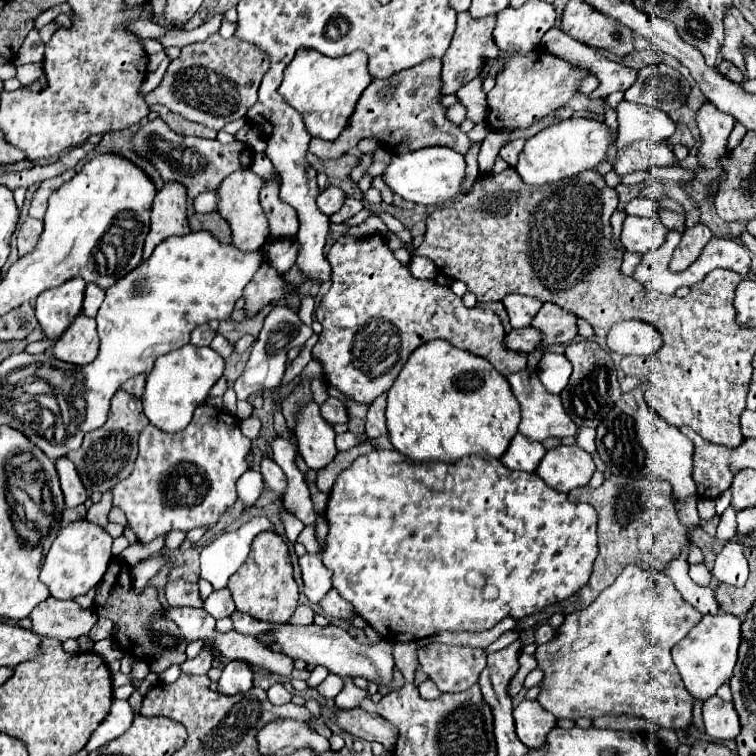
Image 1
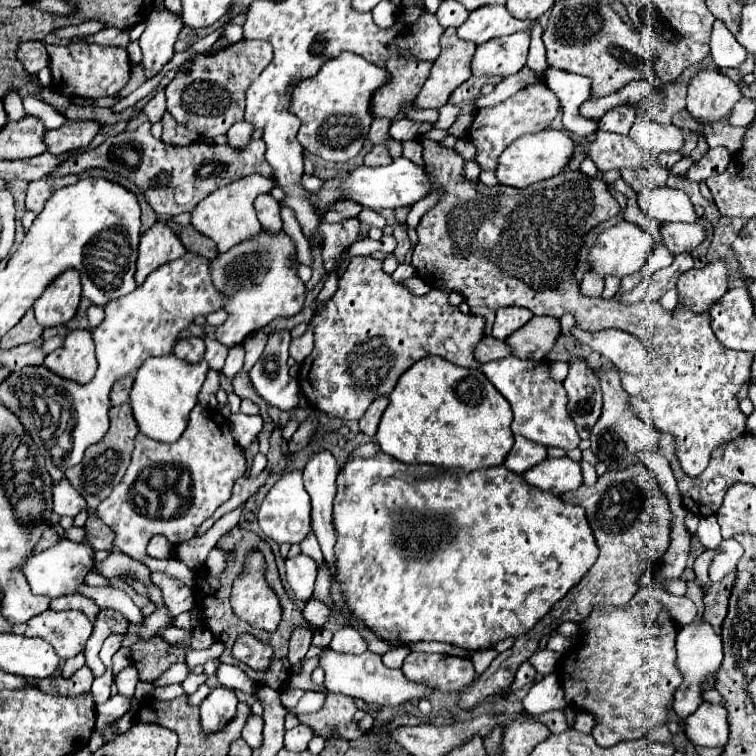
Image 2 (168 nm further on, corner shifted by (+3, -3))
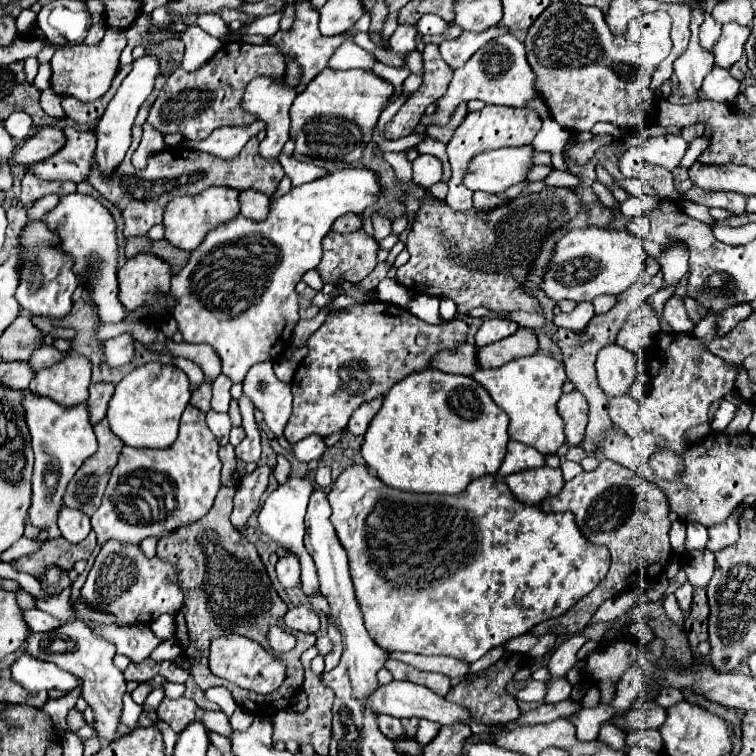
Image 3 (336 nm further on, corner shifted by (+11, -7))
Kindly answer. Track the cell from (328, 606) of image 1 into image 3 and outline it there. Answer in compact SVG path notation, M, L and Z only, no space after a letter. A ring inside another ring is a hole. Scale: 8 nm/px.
M296 606L288 610L284 616L284 622L288 628L300 630L300 632L312 632L312 634L320 628L320 616L308 606Z

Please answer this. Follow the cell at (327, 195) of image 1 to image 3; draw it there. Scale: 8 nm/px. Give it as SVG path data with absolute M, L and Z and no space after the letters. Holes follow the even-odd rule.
M344 214L344 216L340 216L340 218L336 218L336 222L332 226L334 232L354 232L358 228L362 228L362 218L356 216L356 214Z

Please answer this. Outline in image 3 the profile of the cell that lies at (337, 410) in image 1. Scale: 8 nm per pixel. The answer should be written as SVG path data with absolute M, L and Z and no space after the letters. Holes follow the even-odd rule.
M260 466L252 474L246 474L240 480L240 486L234 496L234 512L230 517L234 528L242 528L244 522L250 518L250 514L258 508L260 496L268 486L268 476L270 476L270 466Z

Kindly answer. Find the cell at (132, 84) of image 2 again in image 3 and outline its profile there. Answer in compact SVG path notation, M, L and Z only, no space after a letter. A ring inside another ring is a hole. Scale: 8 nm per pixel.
M130 68L120 70L120 72L116 74L116 78L112 80L110 90L108 90L102 98L98 98L98 100L94 100L94 102L88 102L88 104L86 104L86 102L80 102L80 100L76 100L76 98L72 98L72 96L62 96L62 108L64 108L66 116L68 116L70 120L78 122L78 124L94 124L94 122L104 114L104 108L108 106L108 102L112 100L112 96L114 96L116 90L120 88L120 84L122 84L124 76L128 74L128 70L130 70Z

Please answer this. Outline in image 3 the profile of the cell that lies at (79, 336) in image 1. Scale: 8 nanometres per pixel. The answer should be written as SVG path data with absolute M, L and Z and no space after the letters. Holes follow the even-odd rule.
M66 352L64 358L50 368L36 372L30 390L50 396L62 406L76 406L88 400L92 362L76 352Z

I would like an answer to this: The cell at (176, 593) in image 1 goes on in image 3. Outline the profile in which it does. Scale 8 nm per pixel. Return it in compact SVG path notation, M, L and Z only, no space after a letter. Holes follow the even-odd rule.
M114 540L102 546L86 578L80 598L98 610L108 610L120 624L150 624L162 614L176 616L184 606L184 596L176 584L176 572L160 558L148 560L140 546L120 546Z

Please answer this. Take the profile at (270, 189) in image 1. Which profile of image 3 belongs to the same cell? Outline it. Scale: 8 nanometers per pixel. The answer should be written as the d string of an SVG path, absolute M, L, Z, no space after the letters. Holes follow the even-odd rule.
M240 192L240 214L248 220L262 222L270 212L270 198L262 192Z

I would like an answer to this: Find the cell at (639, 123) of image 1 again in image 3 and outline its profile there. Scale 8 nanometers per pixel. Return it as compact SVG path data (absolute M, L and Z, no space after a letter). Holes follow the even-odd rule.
M664 134L658 138L650 138L644 144L644 152L650 154L648 158L652 160L652 164L658 164L666 170L672 170L680 164L686 148L688 148L688 142L680 134Z

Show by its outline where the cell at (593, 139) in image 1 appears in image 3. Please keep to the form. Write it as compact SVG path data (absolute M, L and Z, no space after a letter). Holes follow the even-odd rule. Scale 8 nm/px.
M532 146L500 148L474 156L464 176L464 184L470 190L482 190L490 194L502 194L518 182L526 182L526 174L534 168Z

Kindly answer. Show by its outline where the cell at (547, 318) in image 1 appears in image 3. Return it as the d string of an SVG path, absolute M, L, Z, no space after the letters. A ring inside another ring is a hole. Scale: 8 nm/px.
M520 326L516 334L502 338L478 350L478 362L482 368L500 368L514 358L532 356L538 350L538 336L534 330Z

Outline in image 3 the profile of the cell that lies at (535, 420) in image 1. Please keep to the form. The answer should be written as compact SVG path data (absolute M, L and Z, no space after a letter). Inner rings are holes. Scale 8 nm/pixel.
M534 354L528 358L512 360L502 368L480 368L474 372L474 378L488 390L492 400L508 414L510 440L532 446L542 454L556 454L558 448L566 442L564 420L556 410L556 402L562 394L566 372L562 362L558 362L554 356Z

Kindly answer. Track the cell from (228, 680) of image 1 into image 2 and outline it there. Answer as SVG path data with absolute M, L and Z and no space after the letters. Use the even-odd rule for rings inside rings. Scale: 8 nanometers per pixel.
M222 686L214 688L210 696L200 704L202 732L210 734L224 728L224 724L228 724L232 716L236 716L236 706L238 706L238 700L234 690L228 690Z

